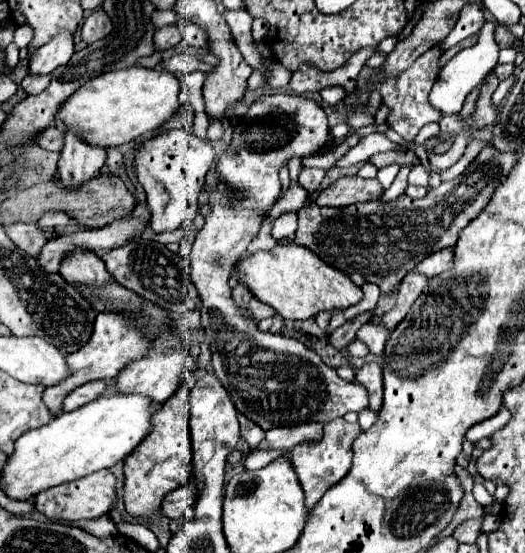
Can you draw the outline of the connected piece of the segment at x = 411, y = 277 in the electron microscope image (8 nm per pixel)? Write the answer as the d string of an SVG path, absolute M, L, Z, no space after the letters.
M407 273L405 279L399 283L399 295L397 295L397 305L387 313L383 315L383 323L379 323L379 319L373 319L371 323L373 325L385 325L389 331L393 331L399 321L409 313L411 305L415 303L415 299L423 293L423 289L427 287L427 277L421 275L421 273Z

